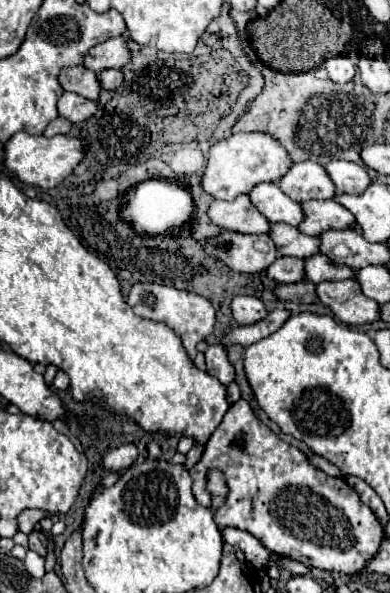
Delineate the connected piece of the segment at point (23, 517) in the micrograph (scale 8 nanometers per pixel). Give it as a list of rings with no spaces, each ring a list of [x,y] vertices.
[[[27,508],[27,510],[23,510],[23,512],[17,516],[19,530],[25,532],[25,534],[29,534],[29,532],[37,526],[37,522],[39,522],[41,518],[45,518],[45,516],[47,516],[47,514],[45,514],[43,510],[35,510],[35,508]]]

